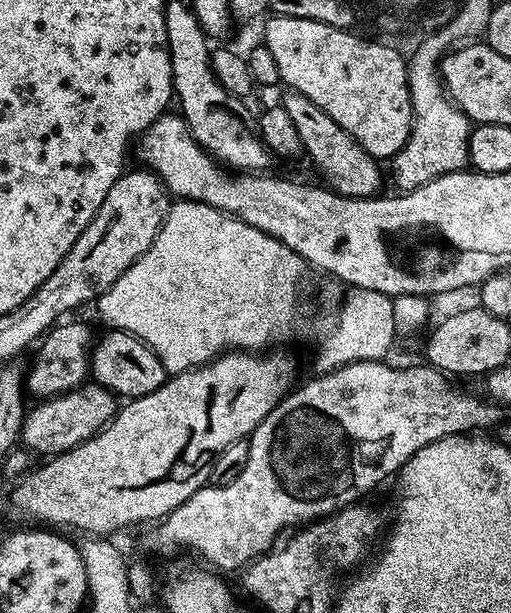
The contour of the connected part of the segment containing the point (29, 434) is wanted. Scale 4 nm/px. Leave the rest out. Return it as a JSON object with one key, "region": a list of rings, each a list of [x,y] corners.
{"region":[[[83,383],[77,389],[70,389],[67,393],[60,394],[59,397],[47,397],[37,402],[38,406],[31,408],[22,421],[21,444],[31,454],[39,453],[42,459],[49,459],[58,456],[59,453],[66,453],[70,449],[75,449],[80,443],[92,439],[102,430],[110,420],[114,418],[116,412],[115,394],[97,383]]]}

